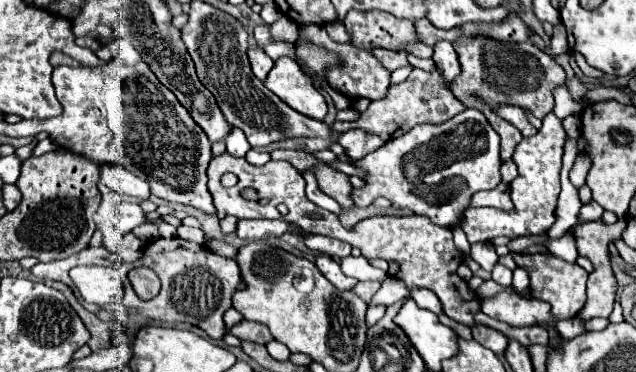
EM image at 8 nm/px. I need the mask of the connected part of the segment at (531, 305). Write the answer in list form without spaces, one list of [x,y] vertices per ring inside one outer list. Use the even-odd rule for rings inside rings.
[[[498,293],[492,299],[482,299],[482,311],[488,317],[504,321],[512,327],[528,327],[546,323],[550,327],[556,325],[556,317],[552,317],[552,307],[536,297],[522,297],[514,293]]]

